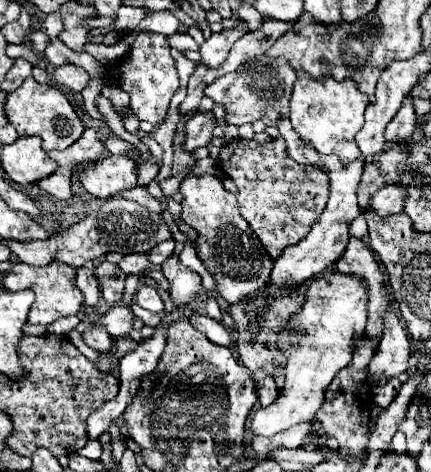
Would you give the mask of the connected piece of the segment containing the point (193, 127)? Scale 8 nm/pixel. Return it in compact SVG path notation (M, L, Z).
M196 113L192 115L186 125L184 125L184 143L182 143L182 149L184 151L192 151L192 149L198 149L198 147L206 147L212 139L212 131L214 131L216 123L214 123L214 113Z

